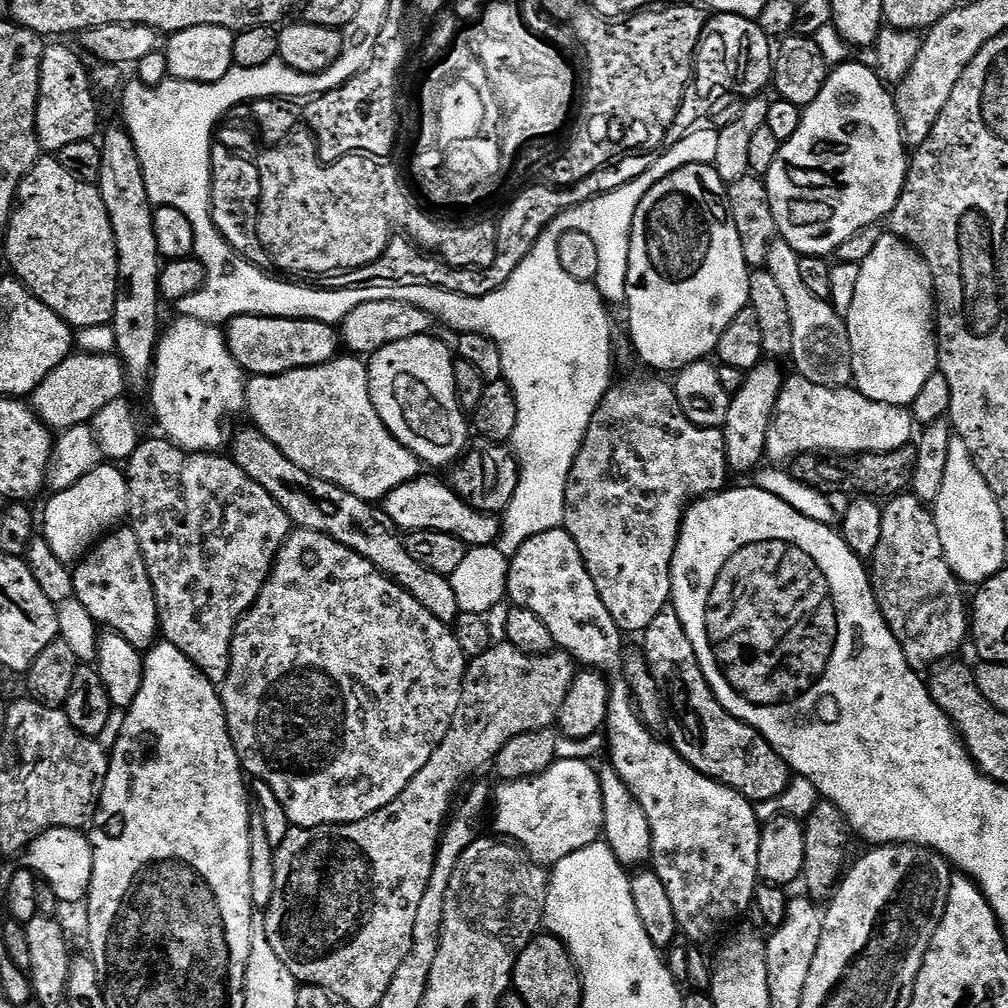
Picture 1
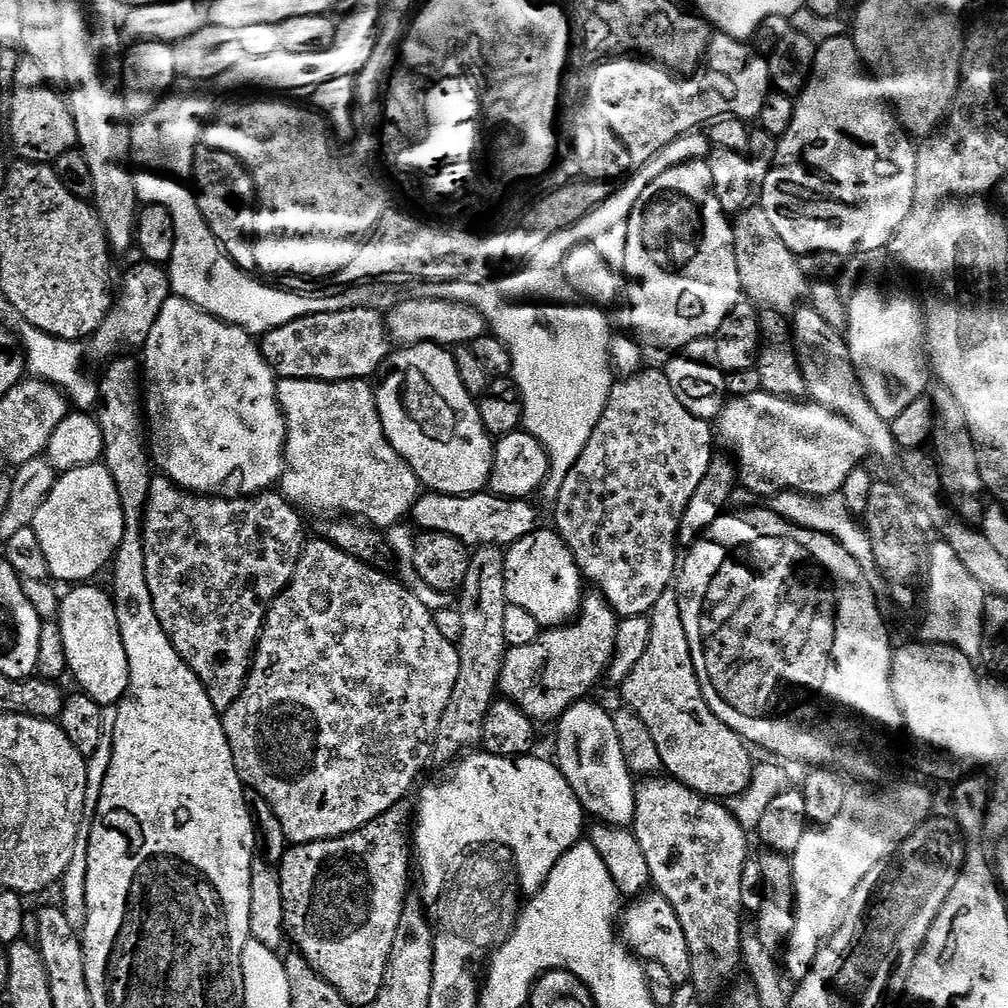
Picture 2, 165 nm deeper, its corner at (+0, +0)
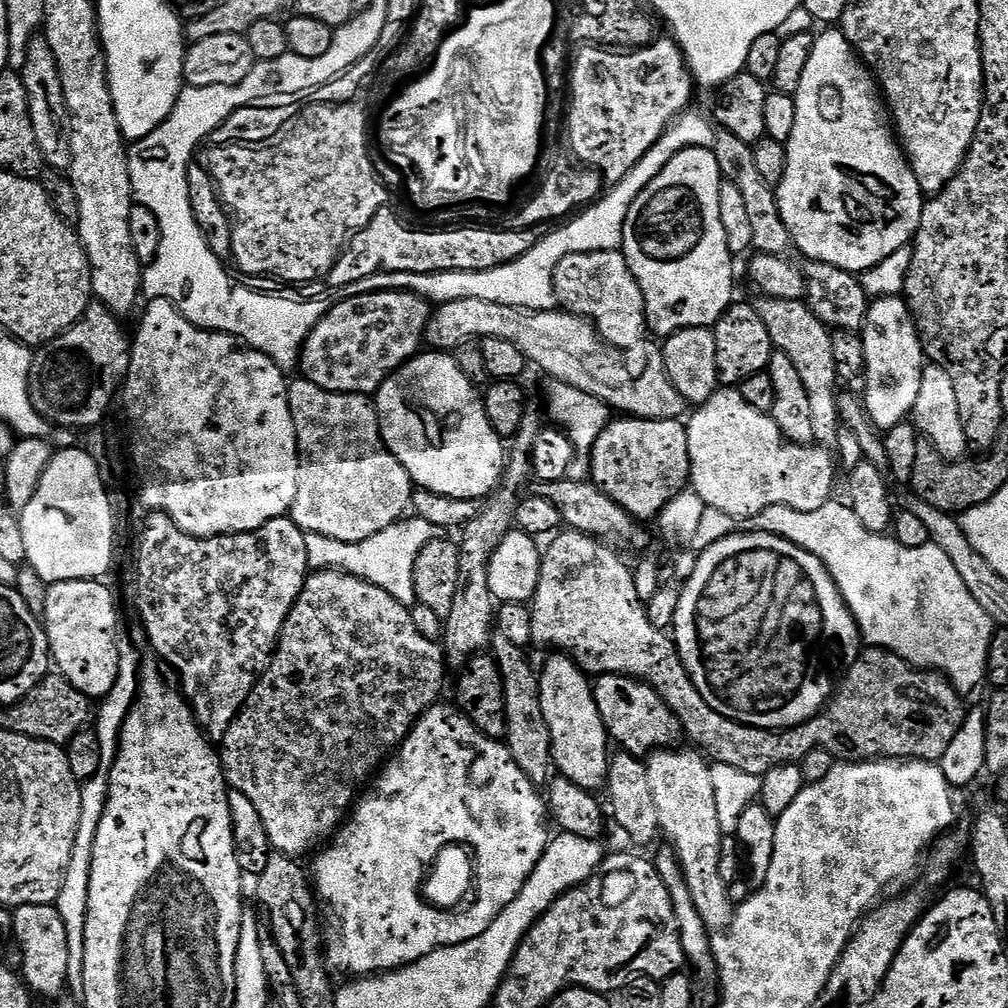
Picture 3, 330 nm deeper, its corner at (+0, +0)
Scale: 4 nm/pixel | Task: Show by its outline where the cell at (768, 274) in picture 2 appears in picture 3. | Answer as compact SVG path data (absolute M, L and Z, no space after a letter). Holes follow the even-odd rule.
M760 298L755 301L758 318L770 333L770 342L775 351L786 354L802 378L806 399L810 402L810 427L819 447L829 450L836 448L838 434L842 427L838 410L838 379L834 364L833 333L808 309L804 300L769 300Z

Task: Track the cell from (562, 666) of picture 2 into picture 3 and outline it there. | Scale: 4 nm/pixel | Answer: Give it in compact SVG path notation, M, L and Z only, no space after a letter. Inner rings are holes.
M560 530L555 533L547 541L548 549L545 547L542 552L540 562L540 577L538 578L538 590L532 595L530 607L532 609L532 644L545 644L546 647L552 648L557 653L563 654L571 658L576 665L579 666L589 677L597 676L631 676L638 680L643 680L645 684L655 688L656 692L663 698L664 704L676 716L683 735L689 736L693 740L695 747L709 761L725 764L726 766L738 766L738 770L742 770L746 774L754 774L755 776L764 776L770 770L774 770L774 766L786 766L787 764L798 764L806 758L808 754L814 750L826 750L837 762L863 762L866 760L925 760L927 762L939 762L942 754L946 754L946 746L950 746L950 742L954 742L954 734L958 734L958 730L962 726L966 715L966 707L962 701L961 693L957 692L956 687L948 683L947 676L933 672L931 670L917 670L911 664L906 663L902 658L898 658L894 653L888 652L885 648L865 647L860 653L860 657L850 665L843 673L842 679L839 681L838 687L831 700L828 701L823 712L812 716L805 724L797 724L795 728L781 728L773 730L770 728L755 728L749 724L740 724L737 720L726 718L722 714L718 714L718 710L714 710L706 702L706 698L702 698L702 694L694 686L694 682L690 678L690 674L686 670L682 659L681 649L676 649L674 641L668 637L661 629L650 626L648 618L648 609L645 601L638 598L638 590L636 589L636 578L633 569L628 568L628 564L619 556L617 549L604 543L601 539L588 536L586 533L571 530Z

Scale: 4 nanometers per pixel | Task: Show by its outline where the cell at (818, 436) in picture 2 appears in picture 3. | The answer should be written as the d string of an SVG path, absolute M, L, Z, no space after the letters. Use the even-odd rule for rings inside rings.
M732 386L717 387L714 395L705 404L699 405L692 417L686 420L688 445L690 446L690 488L707 507L722 510L737 521L749 520L762 514L770 506L790 506L790 510L818 510L833 499L832 487L836 484L838 464L829 449L807 444L791 444L778 430L767 412L759 412L750 406L739 390Z

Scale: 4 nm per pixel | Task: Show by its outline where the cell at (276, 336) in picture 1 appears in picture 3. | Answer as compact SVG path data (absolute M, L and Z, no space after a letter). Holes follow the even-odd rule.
M360 292L331 305L328 313L314 326L300 350L298 372L303 379L314 382L327 392L354 392L371 397L407 360L421 351L428 331L429 301L413 292Z

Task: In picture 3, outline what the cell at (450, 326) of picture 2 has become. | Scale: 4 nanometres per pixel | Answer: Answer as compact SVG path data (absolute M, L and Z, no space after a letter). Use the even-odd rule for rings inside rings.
M462 298L439 305L429 315L426 344L432 350L454 350L460 344L479 342L486 338L504 338L512 342L524 355L525 361L537 364L553 381L576 387L620 414L631 414L638 420L679 420L685 415L682 394L674 390L670 374L666 374L664 353L659 343L645 342L625 350L605 344L596 327L585 316L574 316L563 310L535 312L518 306L502 306L498 302L482 302L482 298Z

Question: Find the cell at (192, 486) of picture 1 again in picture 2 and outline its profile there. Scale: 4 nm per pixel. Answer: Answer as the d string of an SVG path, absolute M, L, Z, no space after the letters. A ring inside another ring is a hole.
M160 474L153 479L150 486L150 498L144 511L144 545L146 546L146 586L150 586L150 598L154 598L154 610L158 614L158 622L162 622L162 630L170 638L174 650L194 670L194 674L202 682L206 694L210 694L210 702L214 702L217 712L223 713L234 706L236 699L242 694L244 681L252 670L252 662L256 655L256 642L260 631L264 628L264 620L268 616L268 608L282 594L284 587L294 578L294 570L300 561L300 555L306 543L304 524L300 521L301 513L284 499L283 495L260 494L255 498L225 498L220 494L197 494L180 488L167 476Z

